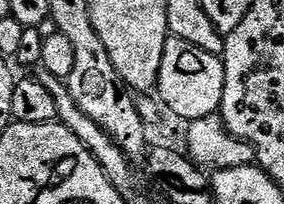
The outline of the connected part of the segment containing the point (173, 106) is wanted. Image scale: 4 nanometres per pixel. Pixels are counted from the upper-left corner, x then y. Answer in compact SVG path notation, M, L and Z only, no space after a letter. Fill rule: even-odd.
M167 37L164 44L164 60L160 60L160 76L156 87L161 105L178 118L193 120L209 114L218 114L224 96L225 66L222 59L189 43L186 39Z

